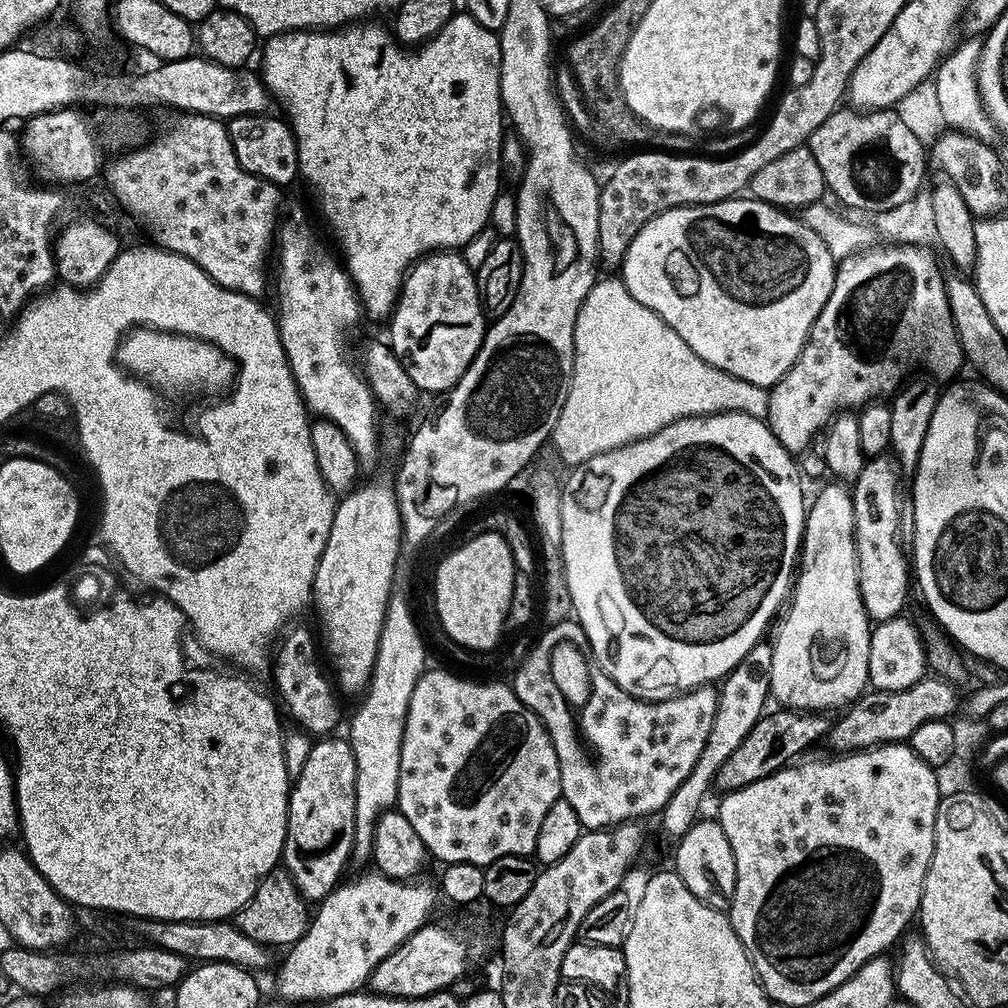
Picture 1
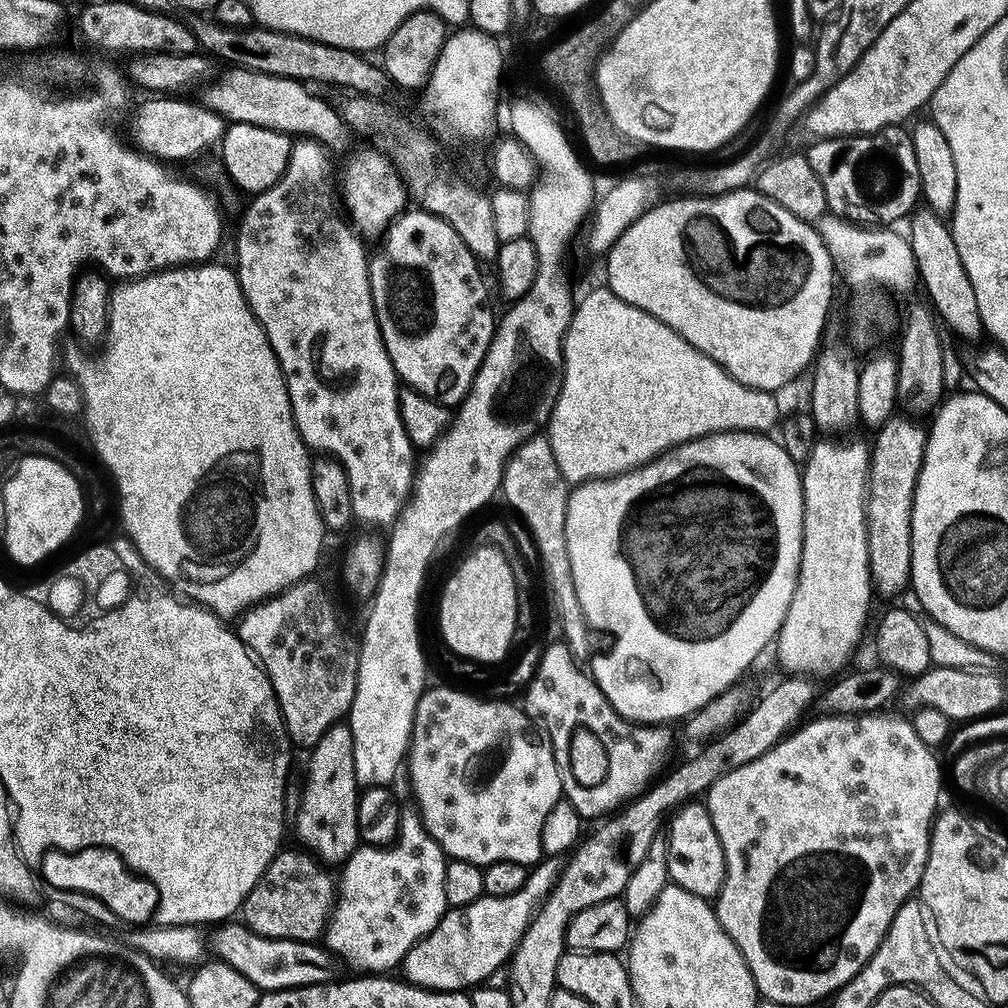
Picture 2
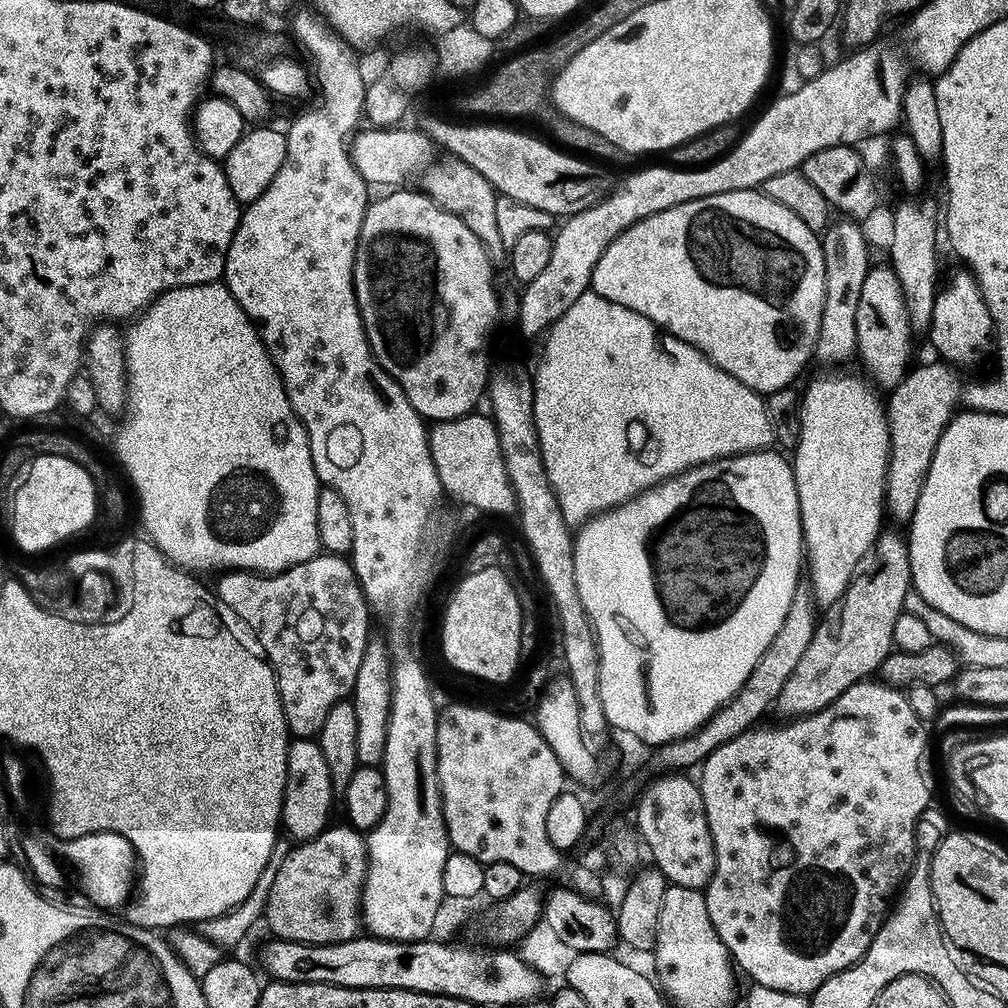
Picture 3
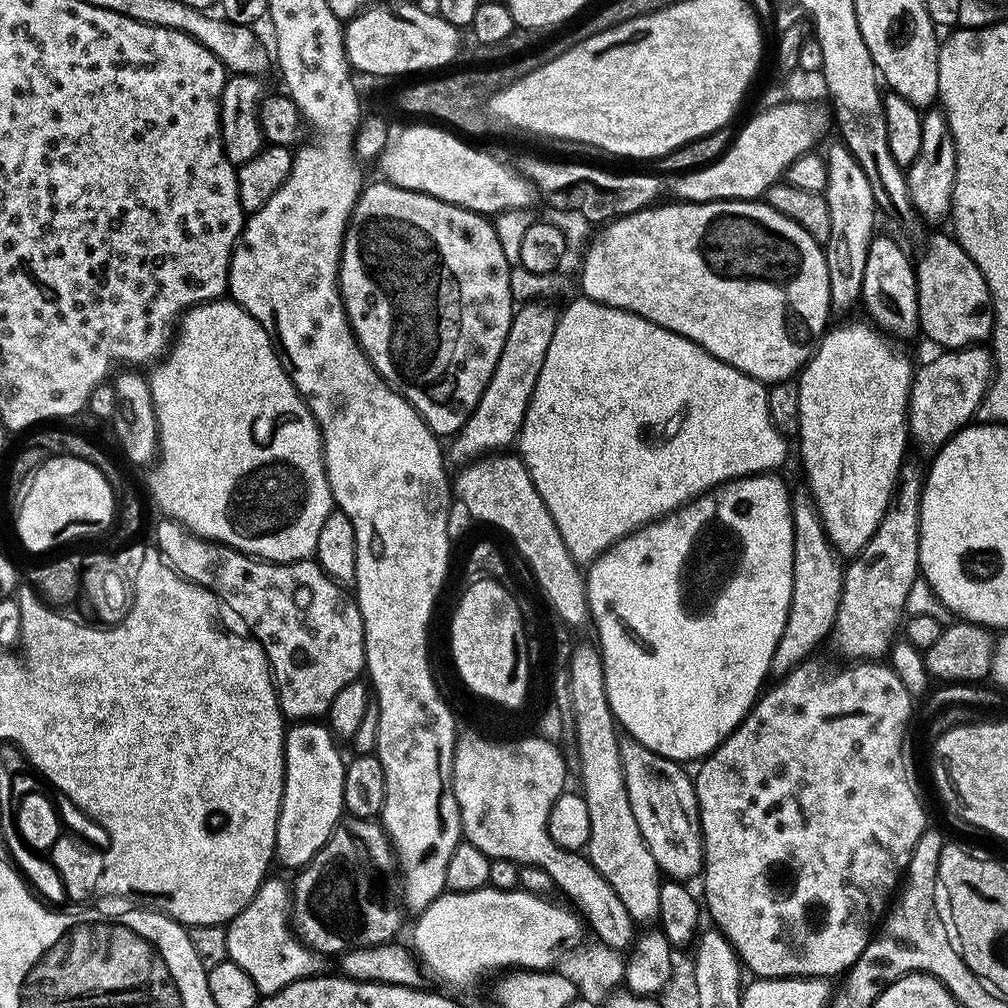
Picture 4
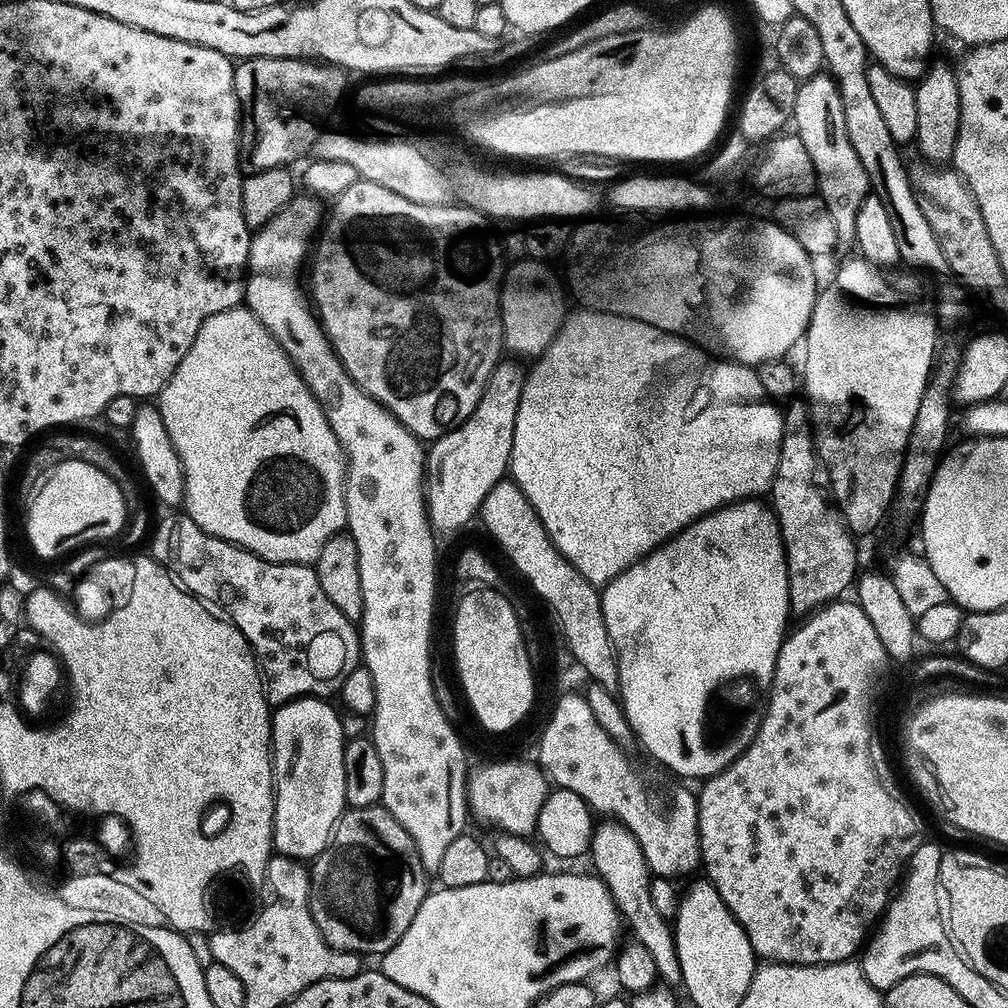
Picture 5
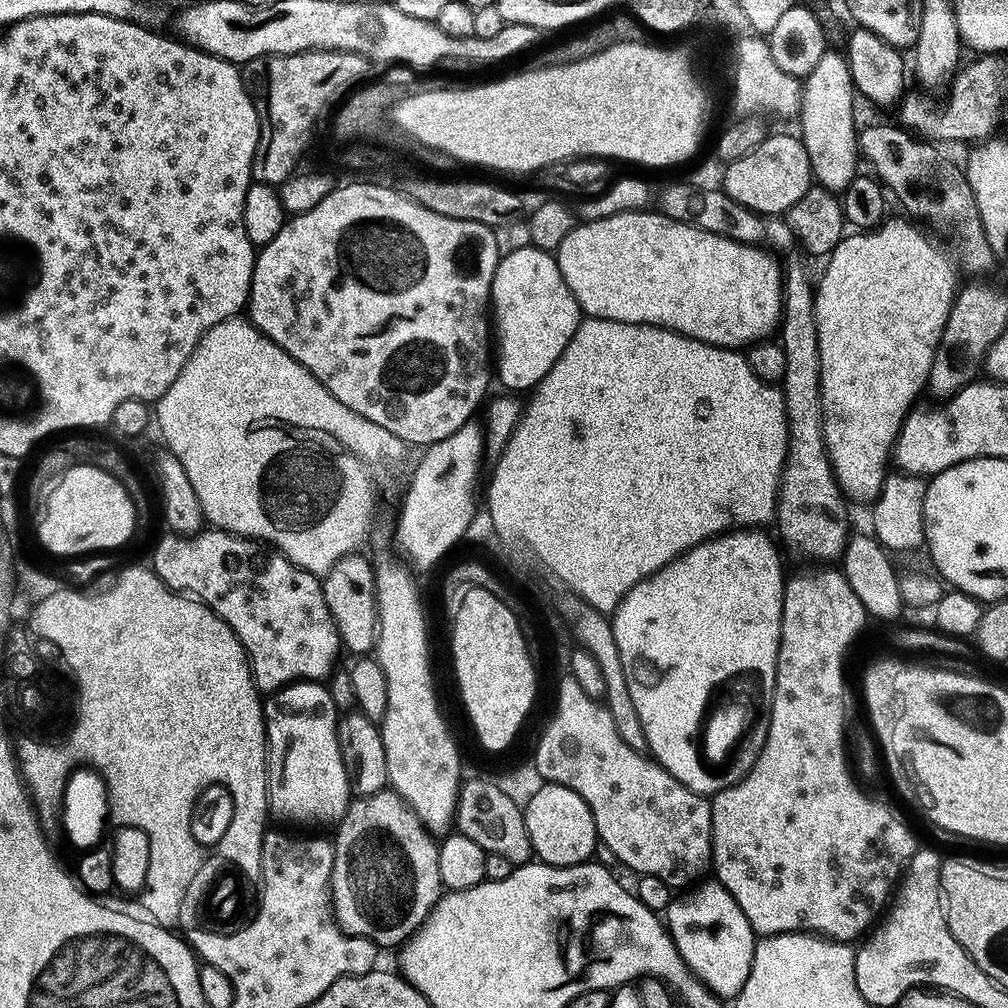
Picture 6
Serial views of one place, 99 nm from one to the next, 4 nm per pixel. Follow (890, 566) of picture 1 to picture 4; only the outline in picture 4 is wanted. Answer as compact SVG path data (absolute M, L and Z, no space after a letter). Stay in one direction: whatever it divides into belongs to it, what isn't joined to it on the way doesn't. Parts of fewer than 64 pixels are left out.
M987 347L953 348L939 354L915 369L908 396L909 435L915 443L917 441L931 450L941 448L975 417L980 403L984 401L982 385L991 384L994 375L994 356Z

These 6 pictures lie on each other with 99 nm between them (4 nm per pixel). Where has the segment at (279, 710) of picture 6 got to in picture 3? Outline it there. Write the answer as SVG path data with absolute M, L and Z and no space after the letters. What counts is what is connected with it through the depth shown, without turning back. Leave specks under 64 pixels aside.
M310 738L295 739L288 748L287 786L284 788L281 823L287 835L298 842L312 840L323 832L329 823L328 816L332 808L332 775L326 766L325 755L317 741Z

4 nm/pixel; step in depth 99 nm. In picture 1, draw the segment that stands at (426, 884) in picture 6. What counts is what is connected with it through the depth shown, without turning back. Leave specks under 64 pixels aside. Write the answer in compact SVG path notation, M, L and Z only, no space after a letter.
M277 866L267 872L256 887L256 892L248 899L248 903L236 913L234 923L236 928L246 934L246 938L254 938L254 942L267 946L269 949L287 949L297 944L308 932L310 923L310 908L300 891L296 889L296 883L292 881L292 875L283 866Z

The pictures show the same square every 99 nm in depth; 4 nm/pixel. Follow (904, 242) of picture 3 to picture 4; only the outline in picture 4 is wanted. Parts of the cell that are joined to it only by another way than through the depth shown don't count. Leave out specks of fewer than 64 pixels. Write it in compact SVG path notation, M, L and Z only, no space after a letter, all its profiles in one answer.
M928 110L921 115L922 142L918 149L917 157L906 168L908 178L908 193L912 204L916 208L916 215L921 221L928 224L936 224L939 220L947 221L952 210L952 195L954 194L954 182L956 181L956 143L950 134L948 119L943 111Z

